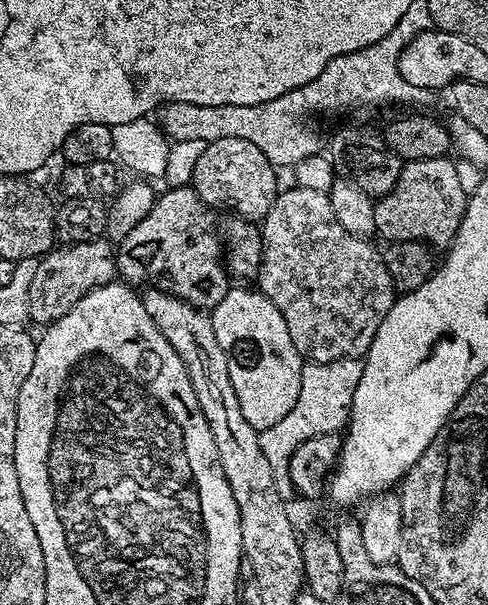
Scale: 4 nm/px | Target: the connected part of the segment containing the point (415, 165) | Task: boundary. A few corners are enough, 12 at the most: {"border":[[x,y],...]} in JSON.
{"border":[[450,157],[404,162],[375,202],[384,243],[446,248],[468,194]]}

